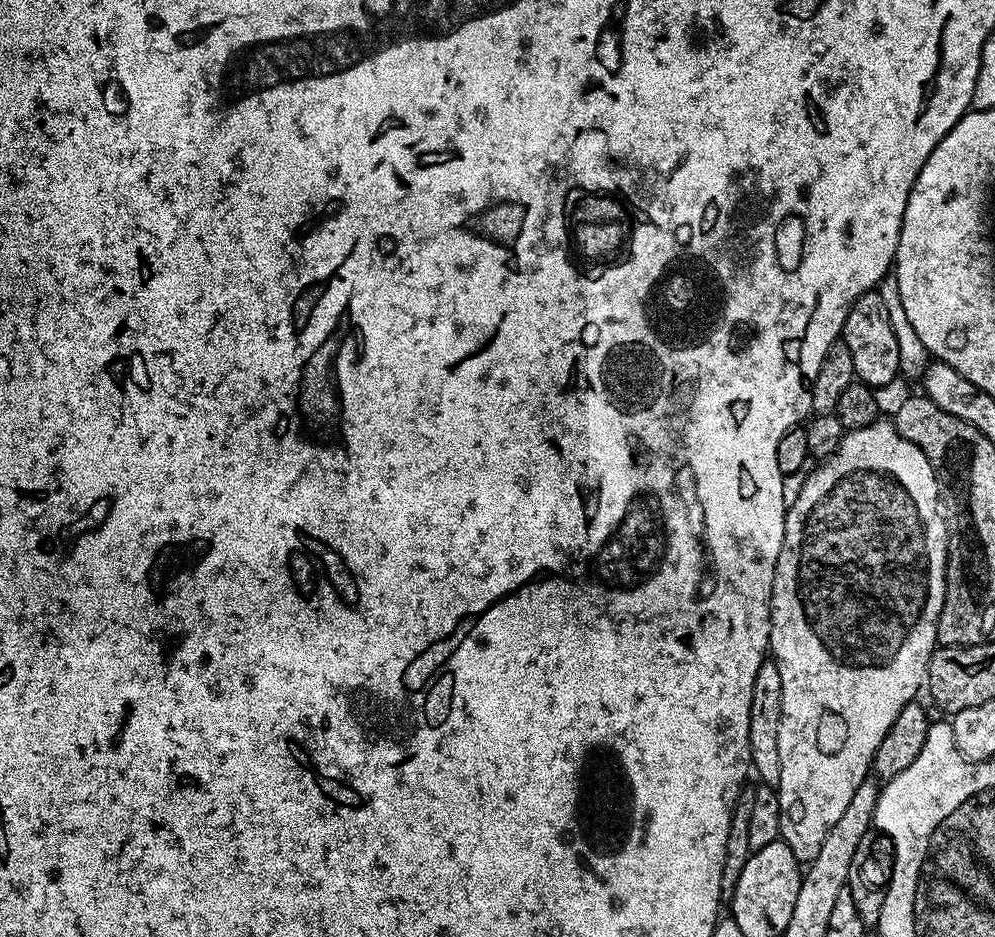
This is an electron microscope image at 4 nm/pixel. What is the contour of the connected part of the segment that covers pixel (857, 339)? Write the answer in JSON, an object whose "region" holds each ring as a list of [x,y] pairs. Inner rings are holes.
{"region":[[[879,290],[864,292],[850,306],[842,333],[842,342],[846,350],[854,357],[856,380],[873,390],[880,390],[901,375],[898,358],[898,338],[894,338],[894,326],[890,326],[890,310],[882,302]]]}

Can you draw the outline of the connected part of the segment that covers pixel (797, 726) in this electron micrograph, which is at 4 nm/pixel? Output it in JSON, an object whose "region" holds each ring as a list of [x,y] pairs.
{"region":[[[877,418],[862,429],[845,431],[838,450],[827,460],[817,463],[812,473],[803,477],[804,485],[796,497],[791,497],[784,513],[784,537],[782,550],[774,570],[772,583],[772,622],[768,630],[771,659],[778,666],[782,678],[782,722],[778,726],[778,755],[782,757],[782,774],[778,791],[780,794],[780,839],[794,850],[794,858],[801,862],[810,862],[818,858],[826,834],[842,818],[854,790],[869,779],[876,751],[892,726],[902,706],[913,703],[916,696],[925,687],[928,679],[928,663],[938,647],[938,618],[946,594],[946,566],[948,565],[948,521],[942,507],[942,485],[934,466],[922,454],[914,442],[898,434],[891,419]]]}

